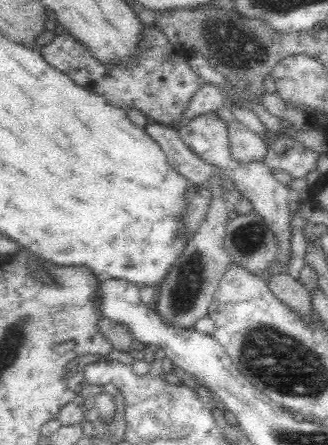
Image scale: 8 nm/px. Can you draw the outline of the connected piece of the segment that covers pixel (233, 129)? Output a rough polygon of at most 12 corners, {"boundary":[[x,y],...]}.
{"boundary":[[236,119],[228,122],[232,159],[262,161],[264,139]]}

